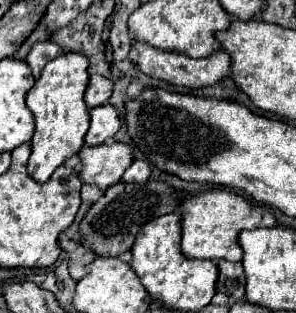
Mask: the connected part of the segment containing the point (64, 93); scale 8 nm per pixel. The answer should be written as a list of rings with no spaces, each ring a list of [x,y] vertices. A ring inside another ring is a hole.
[[[64,53],[46,65],[42,77],[34,83],[34,87],[26,93],[26,105],[34,115],[36,131],[30,141],[32,153],[28,159],[28,175],[46,183],[50,175],[64,165],[68,157],[80,151],[84,145],[84,135],[90,125],[88,107],[84,103],[84,91],[88,85],[88,59],[80,53]]]

